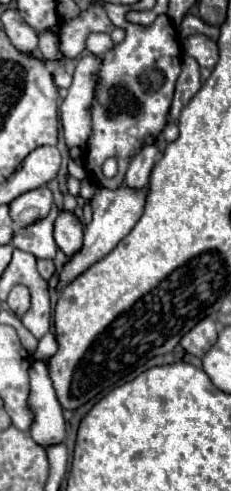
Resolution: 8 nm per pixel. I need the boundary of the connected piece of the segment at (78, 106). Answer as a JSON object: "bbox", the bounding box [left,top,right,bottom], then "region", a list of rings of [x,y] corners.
{"bbox":[61,55,101,147],"region":[[[85,55],[75,67],[69,95],[61,103],[61,123],[67,147],[85,147],[91,123],[91,99],[101,59]]]}

